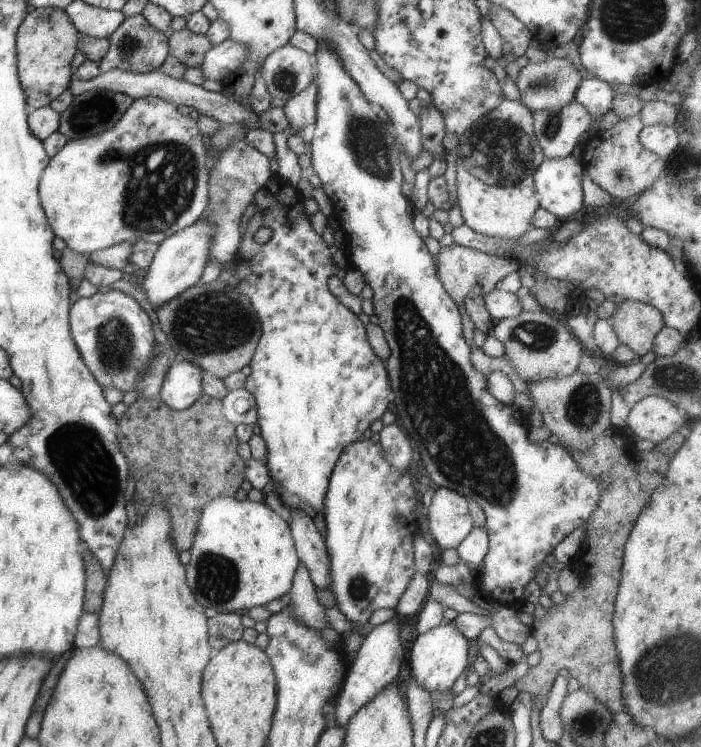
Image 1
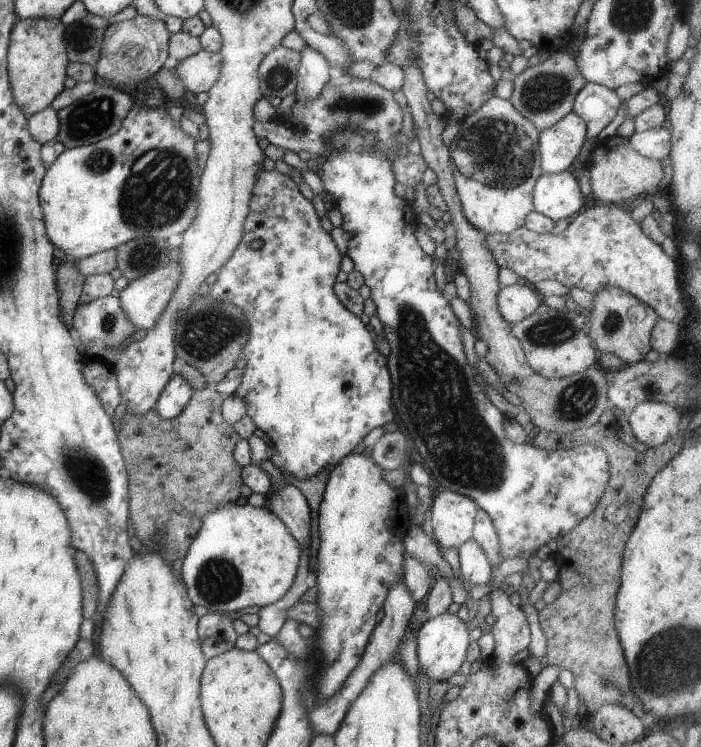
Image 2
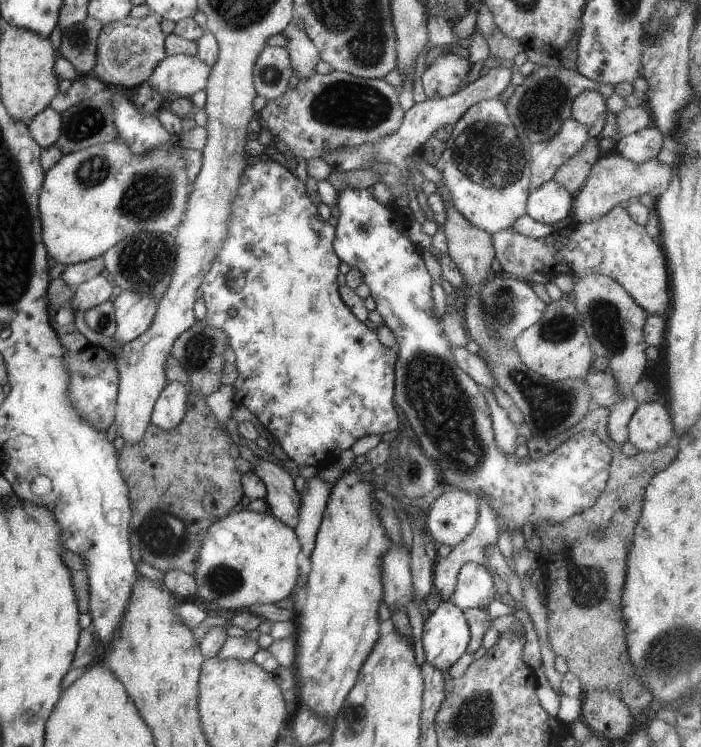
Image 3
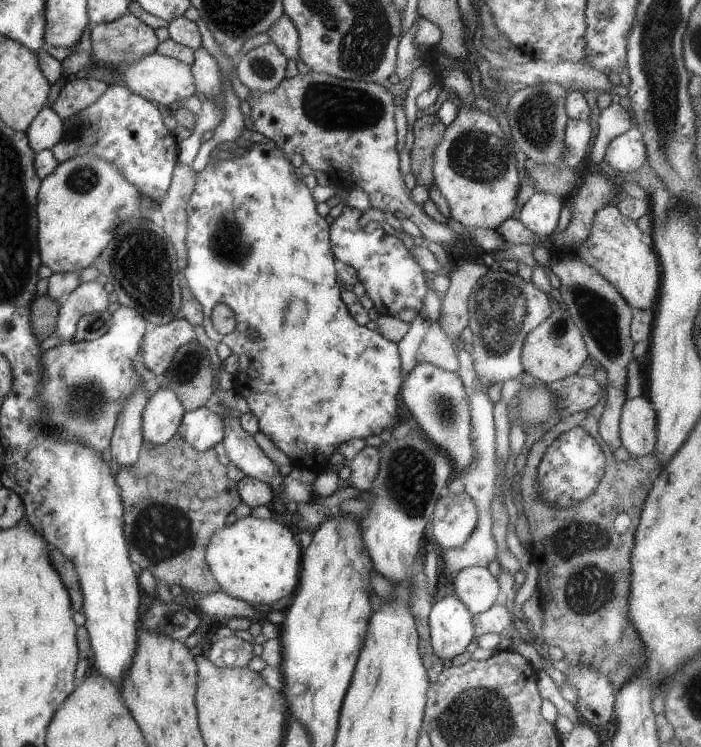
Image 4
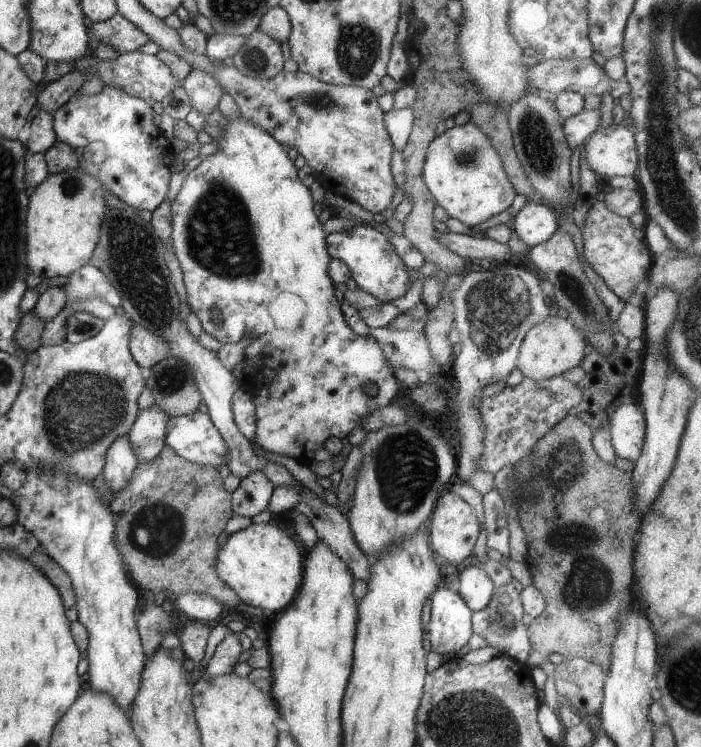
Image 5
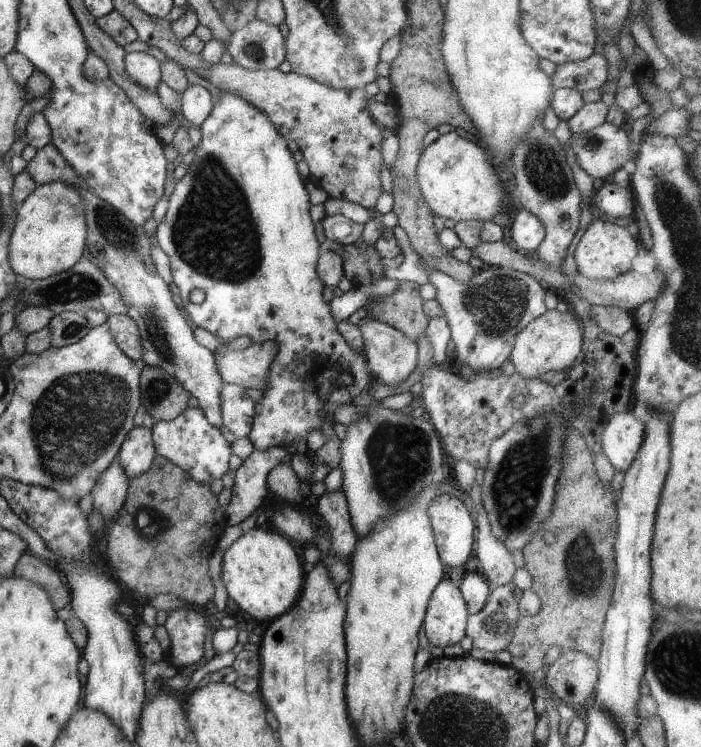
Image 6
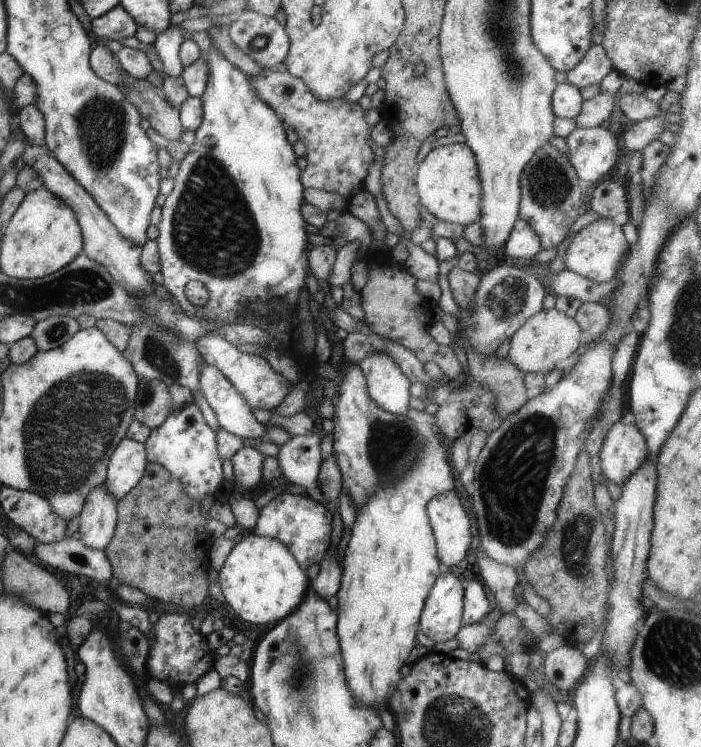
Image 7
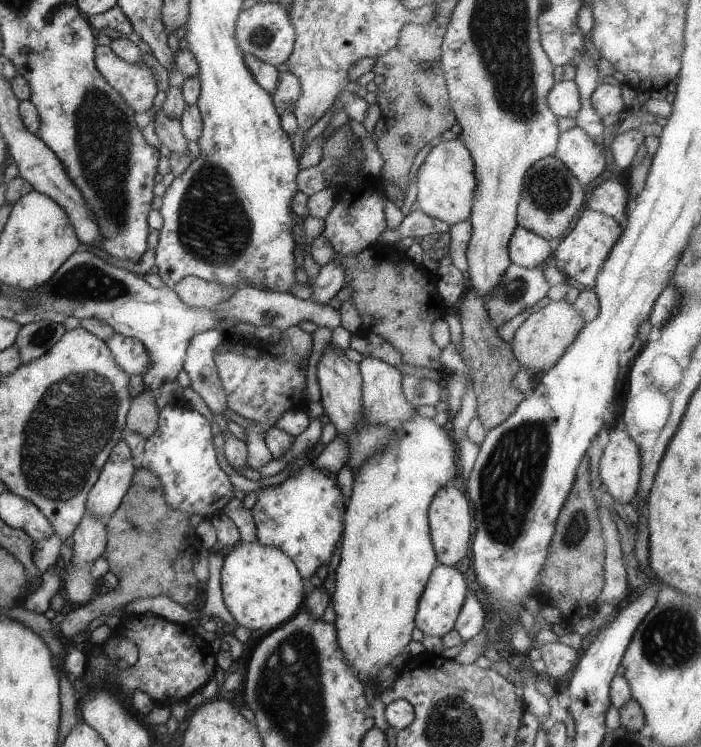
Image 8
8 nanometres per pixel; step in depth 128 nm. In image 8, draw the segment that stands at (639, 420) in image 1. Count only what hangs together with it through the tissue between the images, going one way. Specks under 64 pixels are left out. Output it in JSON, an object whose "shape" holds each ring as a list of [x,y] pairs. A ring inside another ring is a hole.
{"shape":[[[621,426],[609,429],[609,441],[601,454],[599,477],[607,493],[620,505],[634,500],[640,476],[639,450]]]}

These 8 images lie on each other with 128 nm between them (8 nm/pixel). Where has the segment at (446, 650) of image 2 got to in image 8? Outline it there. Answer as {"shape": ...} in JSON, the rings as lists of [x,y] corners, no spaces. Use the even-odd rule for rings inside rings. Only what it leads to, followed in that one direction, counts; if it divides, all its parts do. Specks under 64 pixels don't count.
{"shape":[[[436,565],[429,574],[426,586],[419,596],[414,624],[425,637],[443,637],[453,629],[456,617],[467,596],[463,576],[451,565]]]}

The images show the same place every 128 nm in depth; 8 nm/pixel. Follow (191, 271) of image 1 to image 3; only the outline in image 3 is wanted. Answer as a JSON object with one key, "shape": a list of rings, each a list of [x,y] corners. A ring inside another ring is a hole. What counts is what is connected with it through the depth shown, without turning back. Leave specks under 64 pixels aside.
{"shape":[[[123,290],[116,296],[112,302],[116,329],[110,338],[118,345],[137,338],[149,328],[158,305],[151,296],[139,296],[131,290]]]}

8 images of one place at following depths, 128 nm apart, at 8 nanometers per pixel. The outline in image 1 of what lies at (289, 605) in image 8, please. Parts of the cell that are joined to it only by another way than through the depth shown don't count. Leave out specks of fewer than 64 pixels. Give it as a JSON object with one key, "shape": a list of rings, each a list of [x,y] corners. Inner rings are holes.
{"shape":[[[215,497],[202,508],[193,542],[189,547],[189,562],[185,566],[185,582],[203,608],[213,608],[213,613],[234,613],[265,605],[288,592],[299,564],[294,542],[287,522],[283,521],[263,500],[236,500],[233,497]]]}

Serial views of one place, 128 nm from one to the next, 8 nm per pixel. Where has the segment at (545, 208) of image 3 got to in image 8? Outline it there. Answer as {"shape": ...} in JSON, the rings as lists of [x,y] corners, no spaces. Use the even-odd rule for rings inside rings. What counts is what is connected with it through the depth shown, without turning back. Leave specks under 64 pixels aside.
{"shape":[[[516,227],[508,243],[508,256],[513,265],[531,269],[543,265],[551,253],[549,242],[533,232]]]}

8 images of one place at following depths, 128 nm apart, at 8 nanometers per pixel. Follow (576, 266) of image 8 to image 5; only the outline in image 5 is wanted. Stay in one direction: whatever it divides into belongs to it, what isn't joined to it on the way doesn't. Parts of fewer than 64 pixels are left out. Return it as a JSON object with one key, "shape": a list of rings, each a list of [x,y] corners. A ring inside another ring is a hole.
{"shape":[[[597,199],[587,212],[580,231],[585,260],[591,266],[591,270],[605,282],[605,286],[611,289],[619,300],[624,303],[638,303],[639,298],[632,299],[635,297],[633,290],[637,284],[641,284],[641,280],[651,268],[652,251],[644,240],[640,241],[633,236],[635,228],[630,219],[609,212],[609,208],[603,204],[603,201]]]}

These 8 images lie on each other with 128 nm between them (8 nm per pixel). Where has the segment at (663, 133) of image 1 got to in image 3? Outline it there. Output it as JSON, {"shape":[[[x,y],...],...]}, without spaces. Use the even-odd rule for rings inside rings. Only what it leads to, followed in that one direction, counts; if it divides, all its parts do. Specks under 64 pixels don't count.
{"shape":[[[650,124],[617,140],[613,149],[619,156],[639,164],[657,156],[662,142],[661,130]]]}

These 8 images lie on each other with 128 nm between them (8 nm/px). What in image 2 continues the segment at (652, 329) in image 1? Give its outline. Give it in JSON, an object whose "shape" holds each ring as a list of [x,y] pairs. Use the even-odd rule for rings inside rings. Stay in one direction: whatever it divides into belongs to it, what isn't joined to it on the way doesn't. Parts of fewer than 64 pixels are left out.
{"shape":[[[601,288],[593,295],[591,312],[587,313],[589,322],[588,338],[598,353],[615,354],[627,365],[639,362],[650,350],[650,332],[658,316],[653,308],[643,304],[633,295],[619,288]]]}

